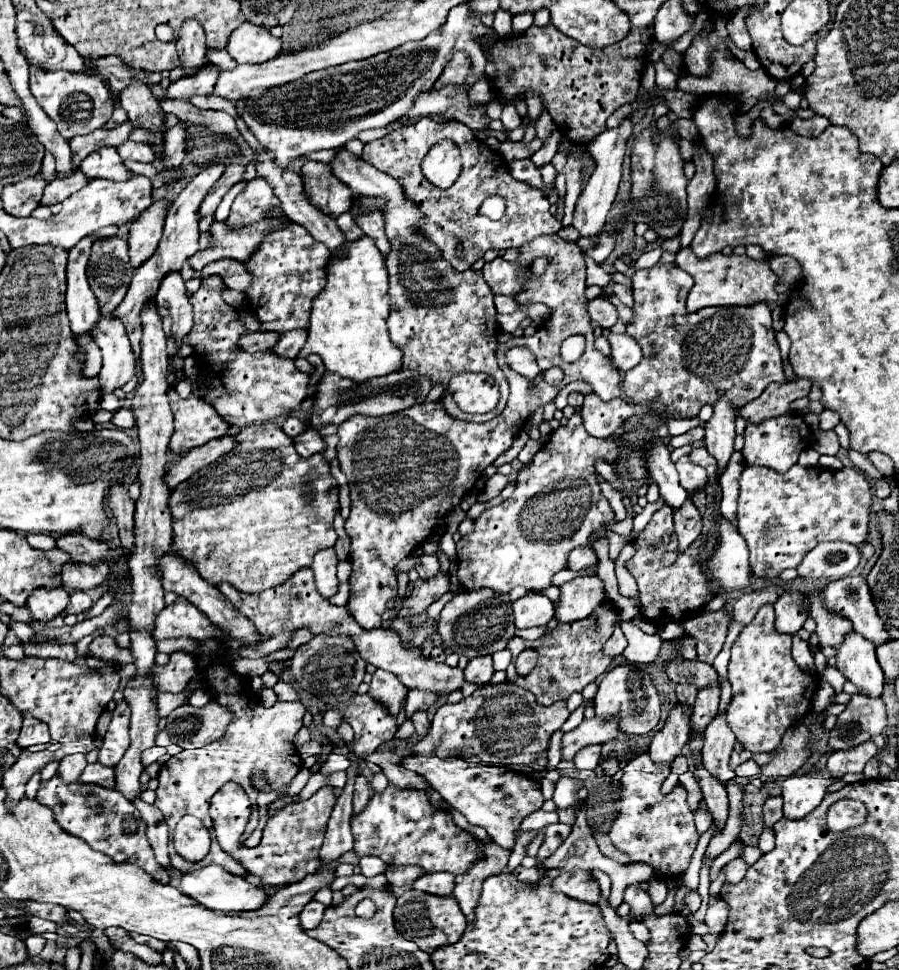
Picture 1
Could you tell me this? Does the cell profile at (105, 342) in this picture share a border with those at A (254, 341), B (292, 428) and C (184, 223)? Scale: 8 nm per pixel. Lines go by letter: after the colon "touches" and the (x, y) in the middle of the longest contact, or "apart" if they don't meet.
A: apart
B: apart
C: touches (127, 335)

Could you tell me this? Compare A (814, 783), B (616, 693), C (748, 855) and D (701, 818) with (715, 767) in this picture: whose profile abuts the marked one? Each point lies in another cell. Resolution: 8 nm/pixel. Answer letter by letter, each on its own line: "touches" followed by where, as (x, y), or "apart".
A: apart
B: apart
C: apart
D: apart

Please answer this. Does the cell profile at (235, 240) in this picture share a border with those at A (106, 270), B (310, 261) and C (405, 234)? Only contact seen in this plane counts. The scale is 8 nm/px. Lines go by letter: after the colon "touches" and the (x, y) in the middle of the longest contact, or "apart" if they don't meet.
A: apart
B: touches (263, 239)
C: apart

